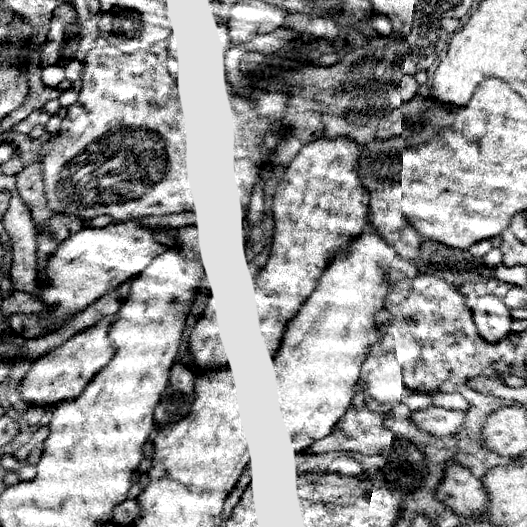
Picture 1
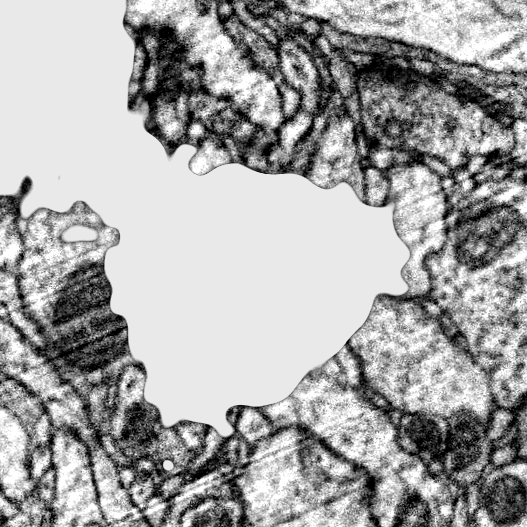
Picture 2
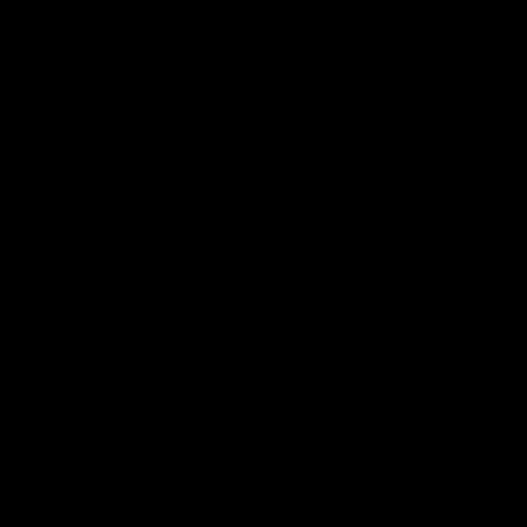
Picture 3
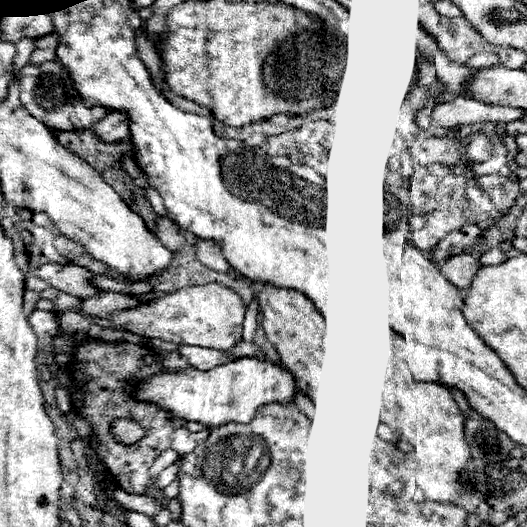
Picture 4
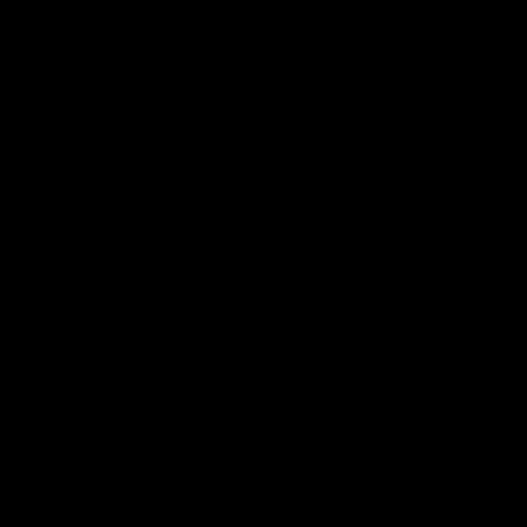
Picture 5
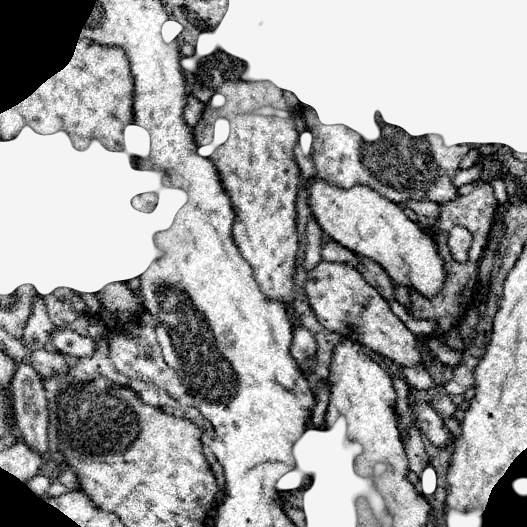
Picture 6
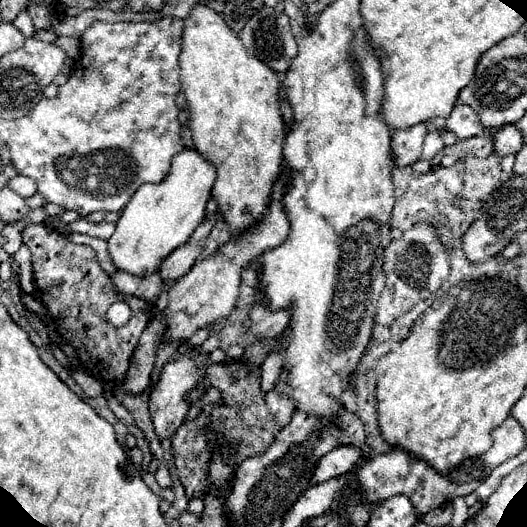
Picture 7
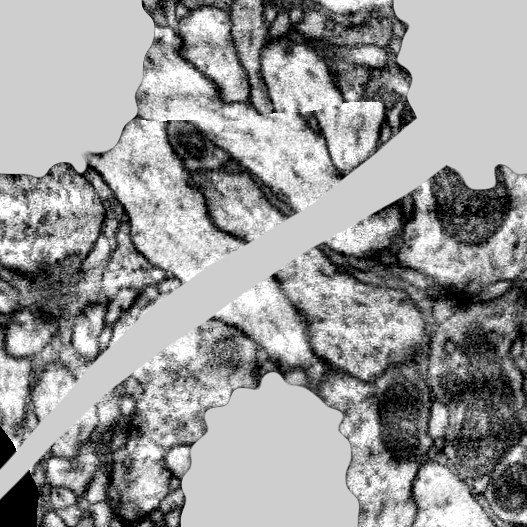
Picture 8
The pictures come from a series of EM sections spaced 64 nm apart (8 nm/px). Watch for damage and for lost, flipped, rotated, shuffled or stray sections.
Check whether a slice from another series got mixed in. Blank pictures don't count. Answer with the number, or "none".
none

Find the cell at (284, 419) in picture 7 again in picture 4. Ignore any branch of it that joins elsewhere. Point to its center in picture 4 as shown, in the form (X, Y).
(137, 175)

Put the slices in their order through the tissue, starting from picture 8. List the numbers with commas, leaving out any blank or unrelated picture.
8, 1, 6, 4, 2, 7

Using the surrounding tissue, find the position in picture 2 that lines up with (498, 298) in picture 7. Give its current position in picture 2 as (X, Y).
(89, 356)

